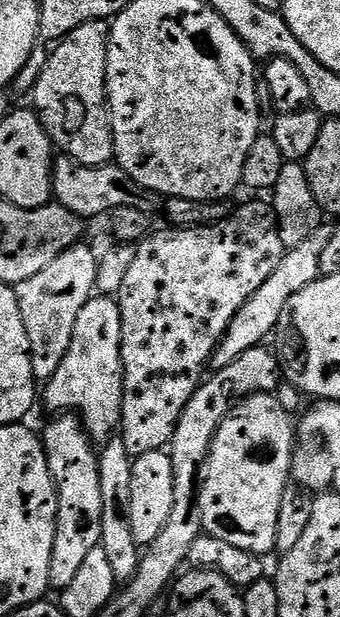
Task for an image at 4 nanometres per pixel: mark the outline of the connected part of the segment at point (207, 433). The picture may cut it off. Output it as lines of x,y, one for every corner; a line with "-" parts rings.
257,347
246,351
234,363
230,363
225,369
216,369
201,384
195,395
186,403
186,407
172,436
170,456
174,467
174,503
176,509
188,509
198,501
198,474
208,459
208,453
212,449
212,441
216,437
218,427
228,418
234,406
241,399
251,397
254,393
275,394
276,388
282,381
282,365
268,347

